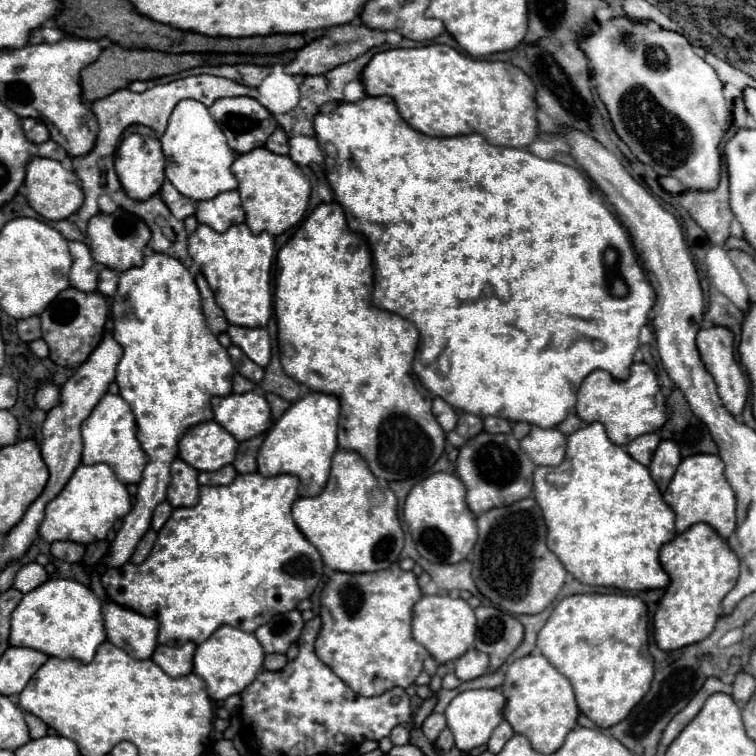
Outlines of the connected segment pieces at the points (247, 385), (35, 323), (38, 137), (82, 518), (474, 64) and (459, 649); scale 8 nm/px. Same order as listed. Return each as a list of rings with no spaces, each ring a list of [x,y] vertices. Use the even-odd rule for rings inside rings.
[[[234,375],[232,377],[232,389],[234,389],[234,393],[248,393],[248,391],[252,391],[254,389],[254,383],[252,381],[248,381],[248,379],[244,379],[242,375]]]
[[[28,317],[28,319],[18,321],[18,335],[26,343],[40,339],[40,335],[42,335],[40,333],[40,319],[38,317]]]
[[[24,119],[22,125],[24,125],[24,133],[26,133],[26,137],[28,137],[32,143],[40,145],[40,143],[44,143],[44,141],[50,139],[46,125],[40,123],[38,119]]]
[[[80,465],[66,487],[46,505],[46,517],[38,529],[38,537],[46,543],[54,541],[74,541],[74,543],[94,543],[108,535],[108,531],[116,525],[132,509],[130,495],[124,483],[118,481],[114,471],[104,465]]]
[[[426,45],[416,49],[388,49],[376,53],[362,71],[362,83],[368,95],[388,95],[396,101],[402,119],[416,131],[430,137],[454,137],[478,133],[492,145],[528,147],[538,135],[536,87],[532,79],[516,65],[504,61],[474,59],[448,45]]]
[[[422,595],[422,599],[414,605],[414,617],[412,617],[412,637],[428,649],[428,653],[440,661],[454,661],[460,655],[464,655],[476,635],[476,615],[474,609],[460,597],[450,595]]]

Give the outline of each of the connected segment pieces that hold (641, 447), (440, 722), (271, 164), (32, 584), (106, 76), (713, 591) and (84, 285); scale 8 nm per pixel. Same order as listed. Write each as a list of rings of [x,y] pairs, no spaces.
[[[646,433],[646,435],[636,437],[632,443],[628,443],[626,451],[628,451],[638,463],[648,465],[650,459],[652,459],[654,449],[656,449],[656,445],[658,445],[658,441],[660,441],[660,437],[658,437],[656,433]]]
[[[432,713],[422,725],[422,733],[430,743],[434,743],[444,729],[446,729],[446,717],[442,713]]]
[[[266,147],[238,155],[232,165],[238,179],[238,193],[244,203],[245,223],[254,235],[268,231],[280,235],[298,226],[306,216],[310,199],[310,181],[288,155],[276,155]]]
[[[26,563],[18,573],[16,573],[16,579],[14,579],[14,589],[18,589],[20,593],[28,593],[36,587],[40,587],[40,583],[44,583],[48,579],[46,571],[42,565],[38,563]]]
[[[110,45],[102,51],[102,55],[88,67],[82,69],[80,81],[82,81],[82,99],[84,103],[92,103],[96,99],[102,99],[118,89],[128,87],[132,81],[146,81],[146,79],[158,79],[164,75],[180,73],[186,69],[194,69],[198,65],[204,65],[202,53],[184,53],[184,55],[172,55],[152,49],[124,49],[120,45]]]
[[[696,523],[660,549],[660,563],[670,575],[670,585],[654,615],[654,637],[660,649],[672,651],[706,639],[722,615],[722,599],[736,585],[736,553],[708,523]]]
[[[70,241],[68,243],[74,265],[70,269],[70,285],[78,291],[96,291],[98,285],[98,265],[94,263],[86,243]]]

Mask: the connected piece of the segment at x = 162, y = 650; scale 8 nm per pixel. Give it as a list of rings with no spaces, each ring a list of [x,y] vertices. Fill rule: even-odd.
[[[184,643],[182,647],[170,647],[170,645],[158,645],[152,661],[168,675],[172,677],[182,677],[192,673],[192,659],[194,659],[196,645],[194,643]]]

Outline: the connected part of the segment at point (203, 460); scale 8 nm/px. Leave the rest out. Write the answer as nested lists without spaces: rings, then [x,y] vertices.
[[[216,421],[190,427],[178,445],[178,457],[198,471],[218,471],[234,461],[238,441]]]

